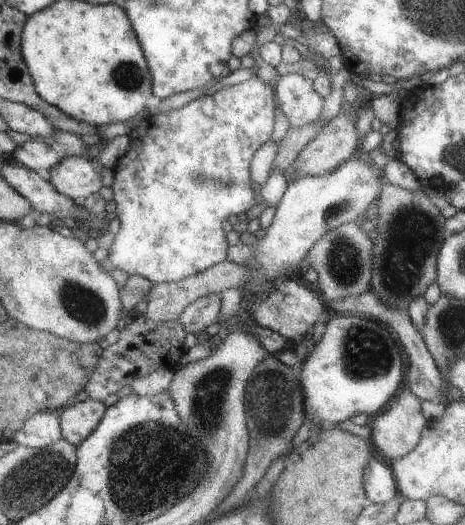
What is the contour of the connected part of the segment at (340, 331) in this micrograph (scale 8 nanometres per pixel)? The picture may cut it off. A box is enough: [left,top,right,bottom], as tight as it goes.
[298,313,406,432]

